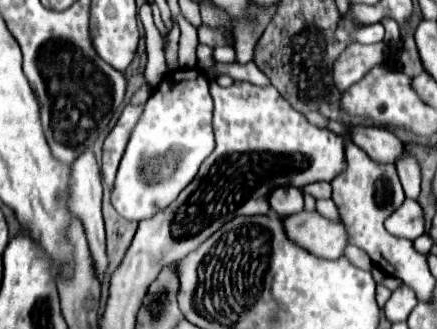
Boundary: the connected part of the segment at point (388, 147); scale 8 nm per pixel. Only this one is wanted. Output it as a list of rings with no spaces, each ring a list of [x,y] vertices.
[[[351,128],[349,138],[367,152],[367,156],[377,164],[397,164],[405,154],[405,144],[383,128]]]

